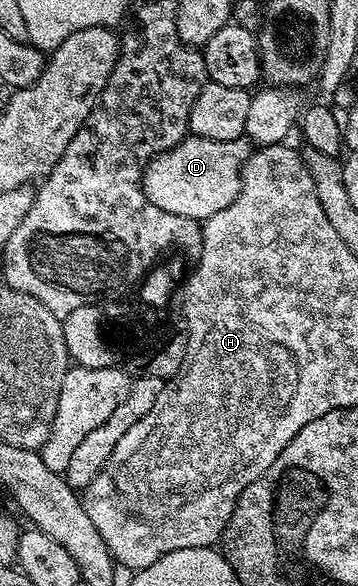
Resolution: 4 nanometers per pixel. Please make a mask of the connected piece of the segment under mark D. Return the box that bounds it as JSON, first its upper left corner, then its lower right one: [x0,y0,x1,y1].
[143,135,253,223]

